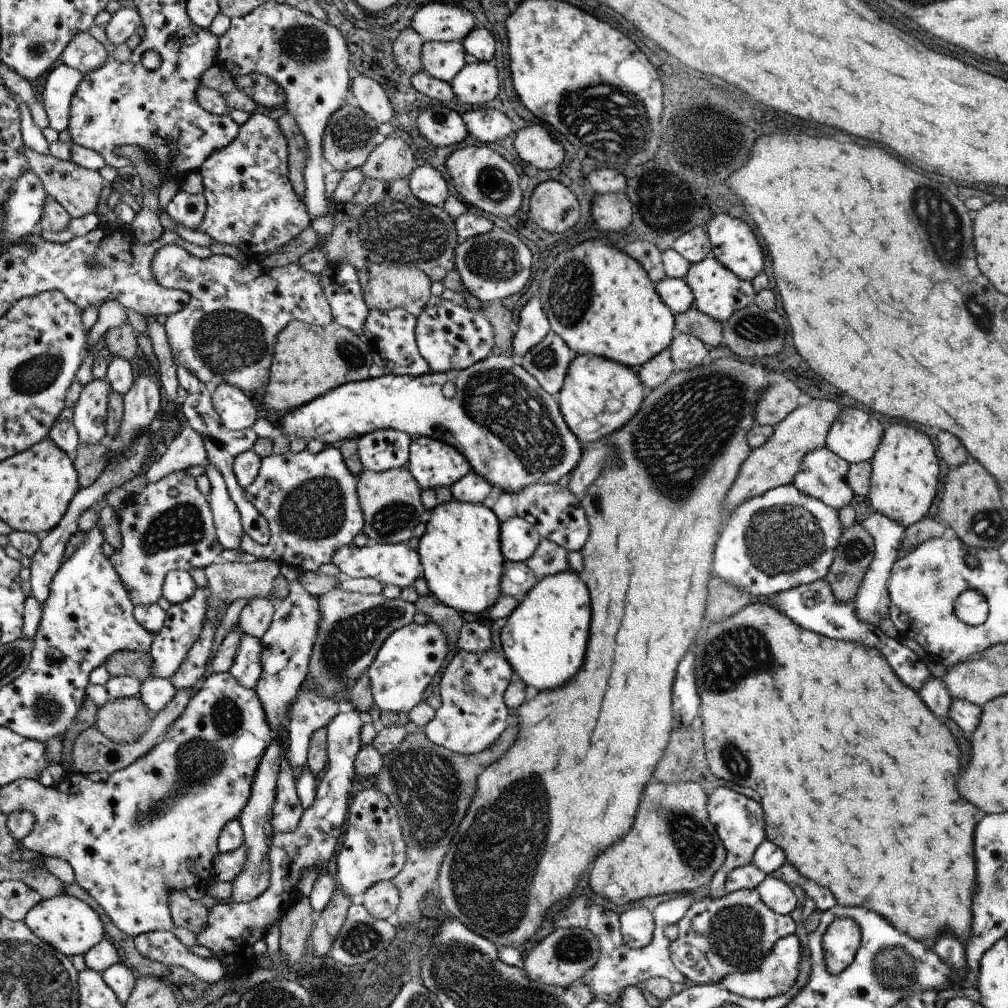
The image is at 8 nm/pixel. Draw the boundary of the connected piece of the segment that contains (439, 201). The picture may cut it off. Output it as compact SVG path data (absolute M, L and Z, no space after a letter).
M430 164L415 167L408 178L409 187L415 197L428 205L442 207L450 196L448 184L440 171Z

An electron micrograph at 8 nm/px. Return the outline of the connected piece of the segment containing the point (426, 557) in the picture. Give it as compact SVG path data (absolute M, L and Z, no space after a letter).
M454 498L438 504L430 510L430 519L425 523L426 530L419 538L416 549L423 568L424 580L432 595L436 596L442 604L454 608L460 614L470 615L486 614L500 598L500 576L504 570L504 562L500 548L500 524L498 516L491 508L484 504L460 502Z

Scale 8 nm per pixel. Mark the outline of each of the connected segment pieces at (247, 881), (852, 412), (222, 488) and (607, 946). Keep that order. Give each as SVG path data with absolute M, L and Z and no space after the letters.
M273 736L273 741L263 754L262 764L259 765L258 772L255 774L254 788L251 790L251 798L247 802L246 808L237 818L240 821L243 835L244 846L248 849L247 864L242 868L242 872L230 882L232 884L232 898L237 903L247 903L258 898L268 888L271 879L270 848L272 848L272 808L276 800L277 776L280 772L280 762L282 762L282 742Z
M844 406L826 437L826 448L848 462L871 460L884 434L882 424L864 410Z
M206 458L203 467L204 474L211 484L208 502L211 504L219 542L224 549L238 552L241 550L240 542L245 534L242 515L239 513L235 501L231 498L223 473L216 468L216 464L212 464L210 458Z
M684 893L684 896L676 896L672 900L658 904L653 911L655 920L655 929L652 942L640 949L632 949L624 944L624 940L620 937L619 932L619 915L604 908L602 904L594 901L594 898L588 896L574 895L574 899L564 902L561 911L554 916L553 926L555 928L584 928L590 930L598 942L600 942L600 958L598 962L588 970L588 974L579 980L584 986L588 986L592 990L592 994L596 994L596 999L604 1000L604 1002L618 1003L620 994L626 986L637 986L640 982L648 980L650 977L668 978L670 982L686 982L683 974L674 966L670 958L670 940L664 935L664 929L669 924L675 924L681 919L686 911L694 902L703 898L693 897L691 893Z

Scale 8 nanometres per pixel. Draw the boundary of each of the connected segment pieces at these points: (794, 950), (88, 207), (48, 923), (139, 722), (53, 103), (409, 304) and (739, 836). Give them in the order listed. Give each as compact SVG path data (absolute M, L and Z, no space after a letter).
M794 934L780 938L772 946L772 952L764 958L764 962L760 962L758 970L728 974L720 980L720 986L749 999L766 1000L766 998L780 996L788 988L792 988L796 984L798 972L800 972L800 941Z
M28 148L27 157L31 160L32 170L39 175L46 187L47 194L56 199L71 215L71 218L80 218L92 214L100 202L102 192L102 176L98 171L91 171L78 166L75 162L58 160L52 155L44 155Z
M67 894L40 901L23 921L31 927L36 938L43 938L44 942L55 946L65 957L85 955L104 939L105 930L96 911L82 900Z
M138 696L110 700L96 714L96 724L108 740L130 744L140 740L153 718L147 705Z
M61 63L46 74L42 102L47 112L50 128L57 132L66 130L71 118L71 100L79 90L83 74Z
M381 262L370 264L370 266L366 266L364 270L359 270L357 273L360 276L360 286L362 287L367 311L402 308L417 317L430 300L431 280L427 274L424 274L422 270L418 270L416 267L399 267L398 265Z
M720 786L707 795L706 812L709 821L714 825L726 851L726 862L720 870L714 873L712 882L709 884L709 898L716 900L716 898L722 898L726 894L726 890L724 890L726 879L732 870L752 862L756 849L766 839L766 828L764 828L764 810L758 802L754 802L754 800L726 788L726 786Z

